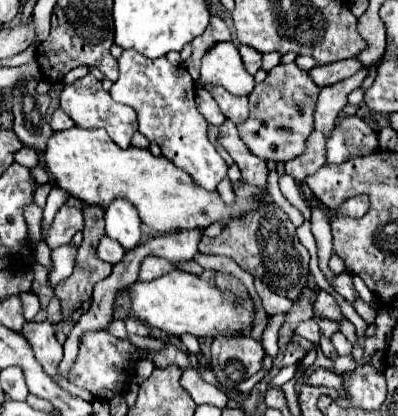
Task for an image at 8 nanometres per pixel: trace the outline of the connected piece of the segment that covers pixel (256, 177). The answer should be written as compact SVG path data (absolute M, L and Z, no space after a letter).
M226 120L220 126L220 134L222 134L220 144L228 150L232 160L240 166L240 172L242 172L240 182L256 186L262 192L266 192L266 188L268 188L268 166L266 166L266 160L258 160L258 156L248 152L246 144L242 144L242 140L238 138L236 126L230 120Z

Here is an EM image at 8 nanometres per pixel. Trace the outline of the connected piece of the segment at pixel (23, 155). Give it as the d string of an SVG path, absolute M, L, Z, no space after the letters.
M24 146L14 155L14 162L33 168L38 165L39 157L32 148Z

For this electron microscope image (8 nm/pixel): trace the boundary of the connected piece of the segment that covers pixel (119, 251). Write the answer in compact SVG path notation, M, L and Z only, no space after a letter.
M104 236L98 244L98 258L104 260L104 262L110 262L110 264L118 264L124 260L124 254L126 250L116 242L116 240L110 240L108 236Z

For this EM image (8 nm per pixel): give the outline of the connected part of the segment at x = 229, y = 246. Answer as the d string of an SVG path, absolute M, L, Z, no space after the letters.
M266 204L260 210L230 222L220 236L204 238L198 250L202 254L232 258L240 268L252 276L258 276L268 288L272 288L272 292L282 294L290 300L298 300L308 284L310 254L296 238L296 228L290 218L274 204Z

